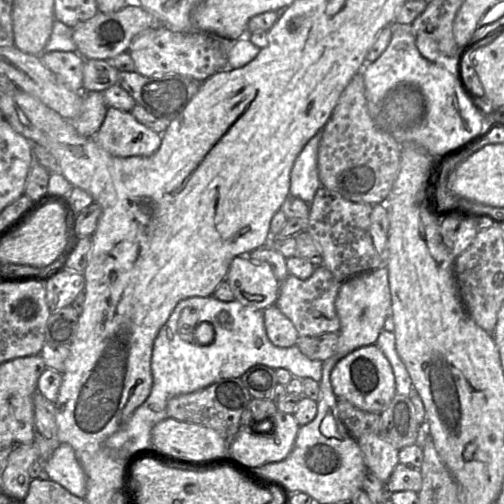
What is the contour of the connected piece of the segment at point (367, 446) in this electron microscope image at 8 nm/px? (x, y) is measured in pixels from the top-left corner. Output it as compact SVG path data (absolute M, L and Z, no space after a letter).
M378 434L363 435L356 441L363 453L368 472L387 483L399 463L399 450Z

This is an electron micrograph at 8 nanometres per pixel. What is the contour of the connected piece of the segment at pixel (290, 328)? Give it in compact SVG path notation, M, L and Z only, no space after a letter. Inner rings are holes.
M276 305L265 308L263 314L267 336L275 346L285 348L296 345L300 337L297 330Z

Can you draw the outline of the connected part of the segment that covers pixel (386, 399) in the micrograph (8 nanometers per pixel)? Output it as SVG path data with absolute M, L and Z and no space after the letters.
M376 344L358 348L342 358L334 366L330 380L333 392L339 400L347 400L366 412L381 414L396 395L393 369Z

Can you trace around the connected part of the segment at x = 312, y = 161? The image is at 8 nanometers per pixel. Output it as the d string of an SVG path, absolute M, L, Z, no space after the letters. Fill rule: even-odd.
M322 130L317 132L298 154L290 173L289 195L300 198L309 205L322 186L318 174L318 148Z

